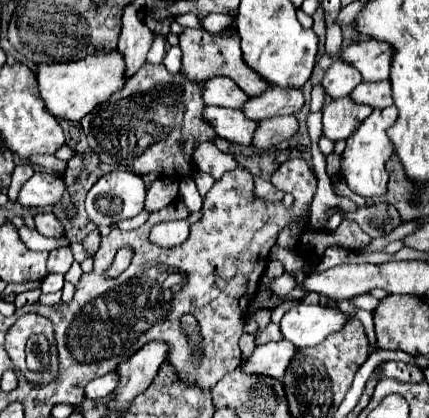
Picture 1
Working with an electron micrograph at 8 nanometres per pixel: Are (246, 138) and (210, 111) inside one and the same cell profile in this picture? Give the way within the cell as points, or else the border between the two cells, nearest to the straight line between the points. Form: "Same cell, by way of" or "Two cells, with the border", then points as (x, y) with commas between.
Same cell, by way of (221, 116)

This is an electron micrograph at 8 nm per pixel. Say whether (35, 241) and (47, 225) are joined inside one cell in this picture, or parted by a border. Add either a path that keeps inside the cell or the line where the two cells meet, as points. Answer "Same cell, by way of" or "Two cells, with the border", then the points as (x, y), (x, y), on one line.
Two cells, with the border (36, 230), (39, 234), (42, 234), (47, 238), (61, 239), (66, 237)

